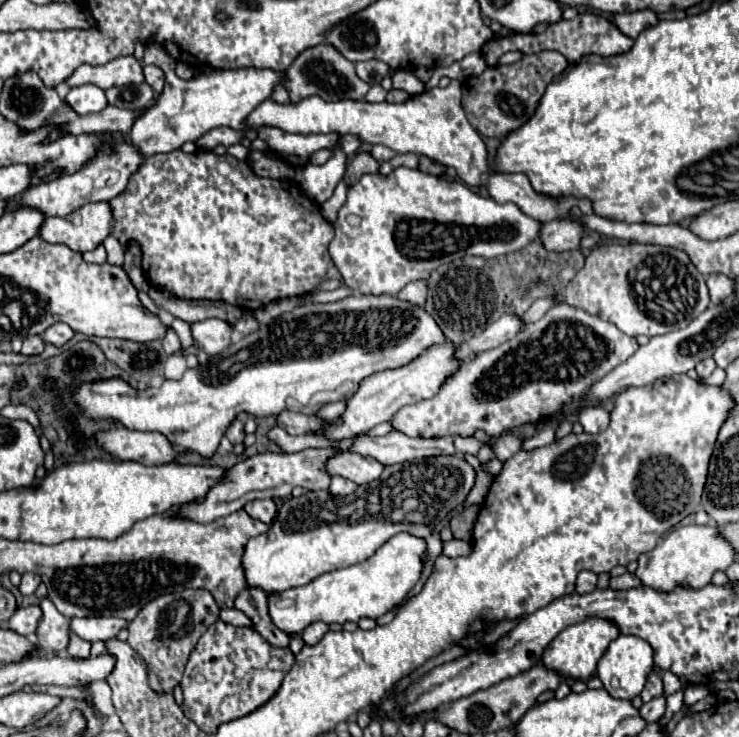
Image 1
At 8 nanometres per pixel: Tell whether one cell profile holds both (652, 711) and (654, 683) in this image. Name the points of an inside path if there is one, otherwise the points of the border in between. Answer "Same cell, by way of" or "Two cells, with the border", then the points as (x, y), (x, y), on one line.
Two cells, with the border (644, 703), (649, 703), (652, 699), (654, 699), (654, 697), (659, 697), (660, 695), (664, 694)

